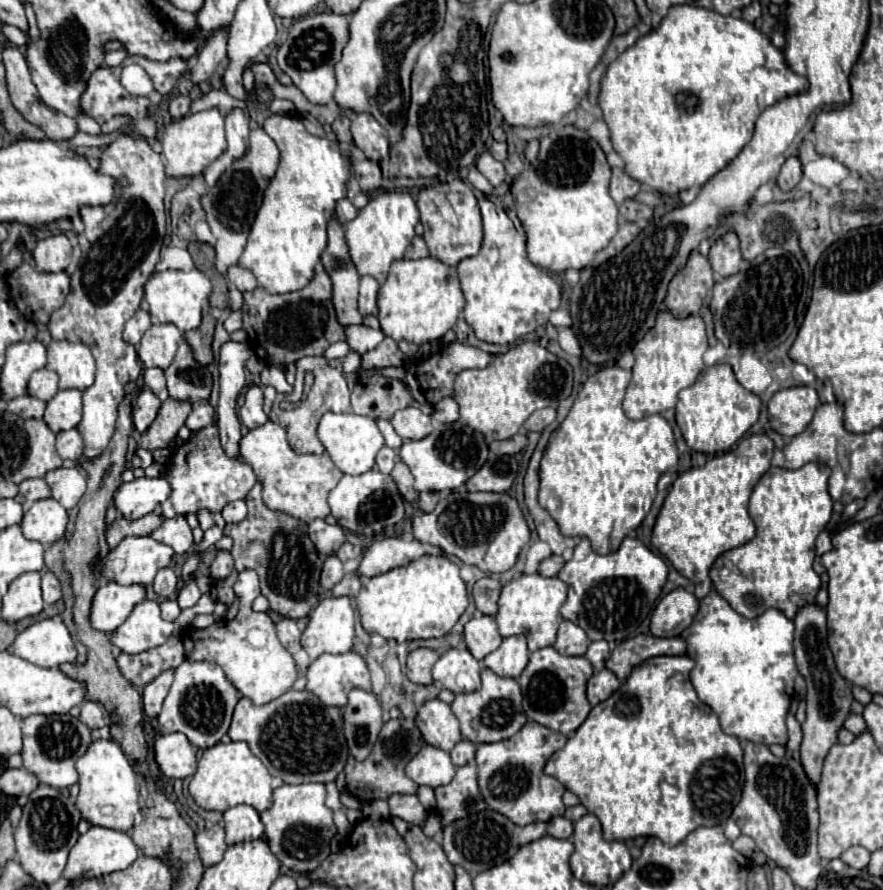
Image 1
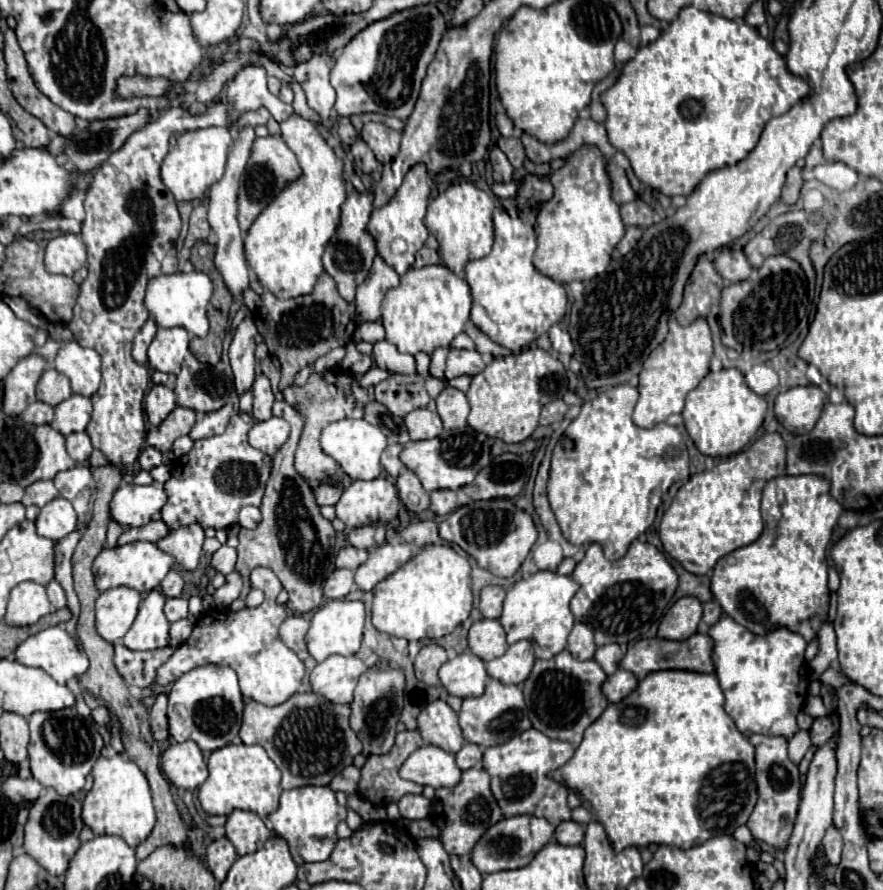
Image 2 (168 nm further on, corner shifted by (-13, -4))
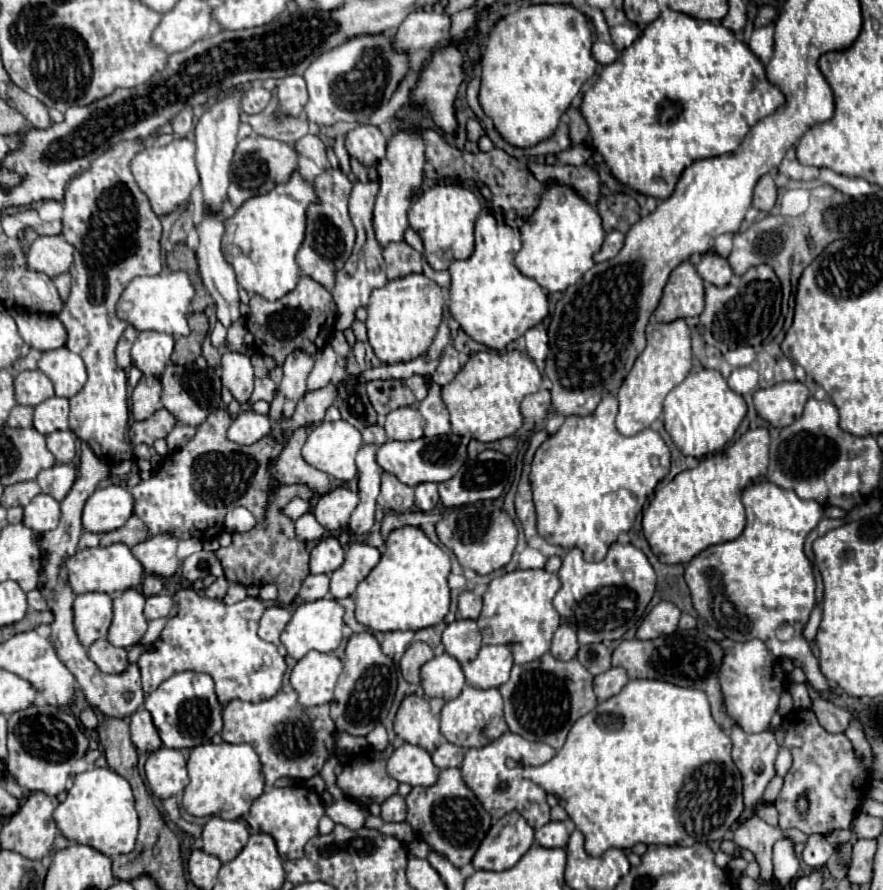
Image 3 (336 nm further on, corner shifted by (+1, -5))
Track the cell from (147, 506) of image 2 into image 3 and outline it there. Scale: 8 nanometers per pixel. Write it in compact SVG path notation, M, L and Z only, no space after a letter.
M110 484L98 488L86 502L82 514L82 526L88 532L104 534L122 528L134 514L134 496L118 486Z

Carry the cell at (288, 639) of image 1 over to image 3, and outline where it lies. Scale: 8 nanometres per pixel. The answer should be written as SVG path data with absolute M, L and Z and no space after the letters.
M270 606L262 620L260 620L260 628L258 628L258 636L270 644L280 646L280 634L286 628L286 624L290 622L292 614L288 608L282 606Z

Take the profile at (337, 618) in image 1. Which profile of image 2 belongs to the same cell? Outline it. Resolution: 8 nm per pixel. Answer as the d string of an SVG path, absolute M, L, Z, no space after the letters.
M338 599L338 601L326 601L312 617L310 629L306 633L306 647L308 653L316 661L324 661L328 655L354 655L360 649L362 641L362 629L364 629L364 603L362 601L348 601L348 599Z

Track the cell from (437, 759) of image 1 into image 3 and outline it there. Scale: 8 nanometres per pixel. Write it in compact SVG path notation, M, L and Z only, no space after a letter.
M402 744L388 760L388 774L410 786L434 786L438 780L438 768L434 766L430 752L414 744Z

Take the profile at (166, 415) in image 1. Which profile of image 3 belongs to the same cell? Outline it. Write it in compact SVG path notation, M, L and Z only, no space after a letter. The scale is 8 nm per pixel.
M162 408L158 412L154 412L148 420L134 422L130 426L130 440L132 440L132 444L152 446L154 440L166 438L174 426L176 426L176 418L166 408Z

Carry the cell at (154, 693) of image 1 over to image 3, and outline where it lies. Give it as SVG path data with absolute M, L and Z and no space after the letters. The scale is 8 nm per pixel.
M138 710L130 718L130 734L132 742L142 752L154 752L162 746L162 740L158 736L158 730L152 724L152 716L148 710Z

